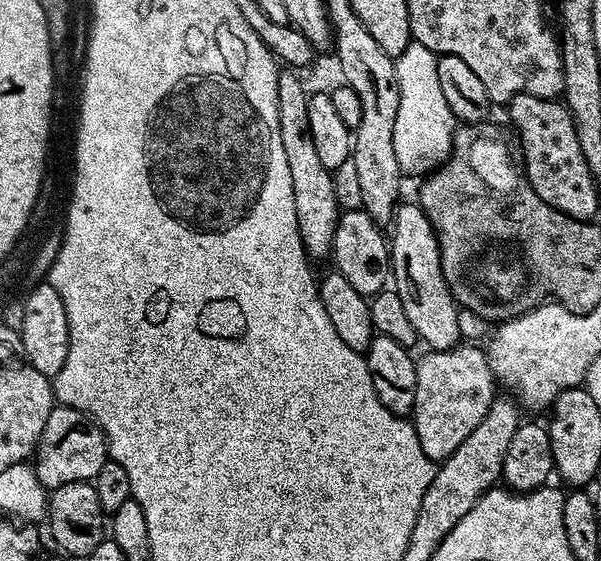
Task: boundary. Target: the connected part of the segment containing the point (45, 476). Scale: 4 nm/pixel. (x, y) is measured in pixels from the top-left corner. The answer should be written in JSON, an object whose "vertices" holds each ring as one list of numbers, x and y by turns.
{"vertices":[[54,406,47,418,47,426,43,426,43,434,39,438,35,453,35,469,42,486,46,490,52,490,59,486,67,486,67,482,75,482,76,480,92,482,99,474,99,469,103,467,105,459,107,459,105,435,100,426,94,422,93,417,79,408]]}

